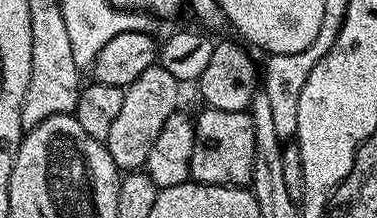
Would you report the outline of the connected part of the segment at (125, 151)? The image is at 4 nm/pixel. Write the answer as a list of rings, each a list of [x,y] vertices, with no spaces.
[[[161,64],[148,67],[132,84],[124,89],[124,105],[116,115],[116,121],[108,132],[104,143],[106,151],[118,165],[119,171],[138,172],[143,169],[148,160],[148,154],[156,143],[165,121],[179,109],[178,90],[180,83],[172,72],[168,72]]]

